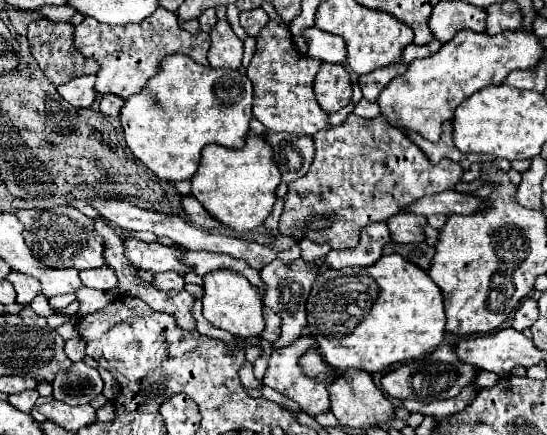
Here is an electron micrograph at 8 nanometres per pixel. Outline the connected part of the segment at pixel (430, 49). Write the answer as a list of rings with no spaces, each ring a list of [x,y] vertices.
[[[437,40],[429,42],[429,44],[425,44],[425,46],[409,44],[409,46],[405,48],[405,52],[403,52],[403,62],[405,62],[405,64],[409,64],[409,62],[413,62],[413,60],[417,60],[417,58],[433,56],[441,46],[443,46],[443,44],[441,44],[441,42],[437,42]]]

